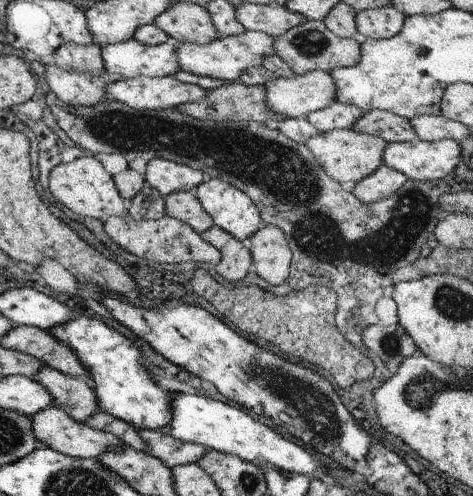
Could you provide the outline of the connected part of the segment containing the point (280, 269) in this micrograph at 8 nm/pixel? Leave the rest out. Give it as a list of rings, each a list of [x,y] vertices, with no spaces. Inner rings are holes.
[[[263,224],[248,239],[247,245],[257,276],[273,286],[284,284],[290,274],[292,260],[292,252],[288,248],[284,232],[276,226]]]

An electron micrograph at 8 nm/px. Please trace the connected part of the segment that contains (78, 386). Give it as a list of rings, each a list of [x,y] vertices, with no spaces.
[[[46,365],[34,374],[33,380],[50,392],[56,407],[66,410],[77,422],[85,423],[92,414],[100,411],[98,398],[86,378],[74,378]]]

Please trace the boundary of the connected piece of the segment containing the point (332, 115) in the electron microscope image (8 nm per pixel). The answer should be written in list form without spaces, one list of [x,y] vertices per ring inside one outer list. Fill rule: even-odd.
[[[335,101],[331,106],[308,114],[306,120],[320,133],[324,133],[334,129],[352,129],[352,124],[362,114],[362,110],[350,104]]]

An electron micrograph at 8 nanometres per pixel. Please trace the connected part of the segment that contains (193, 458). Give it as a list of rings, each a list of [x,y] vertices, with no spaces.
[[[140,429],[138,434],[146,442],[148,453],[162,460],[170,469],[197,463],[207,451],[206,446],[172,438],[166,430]]]

